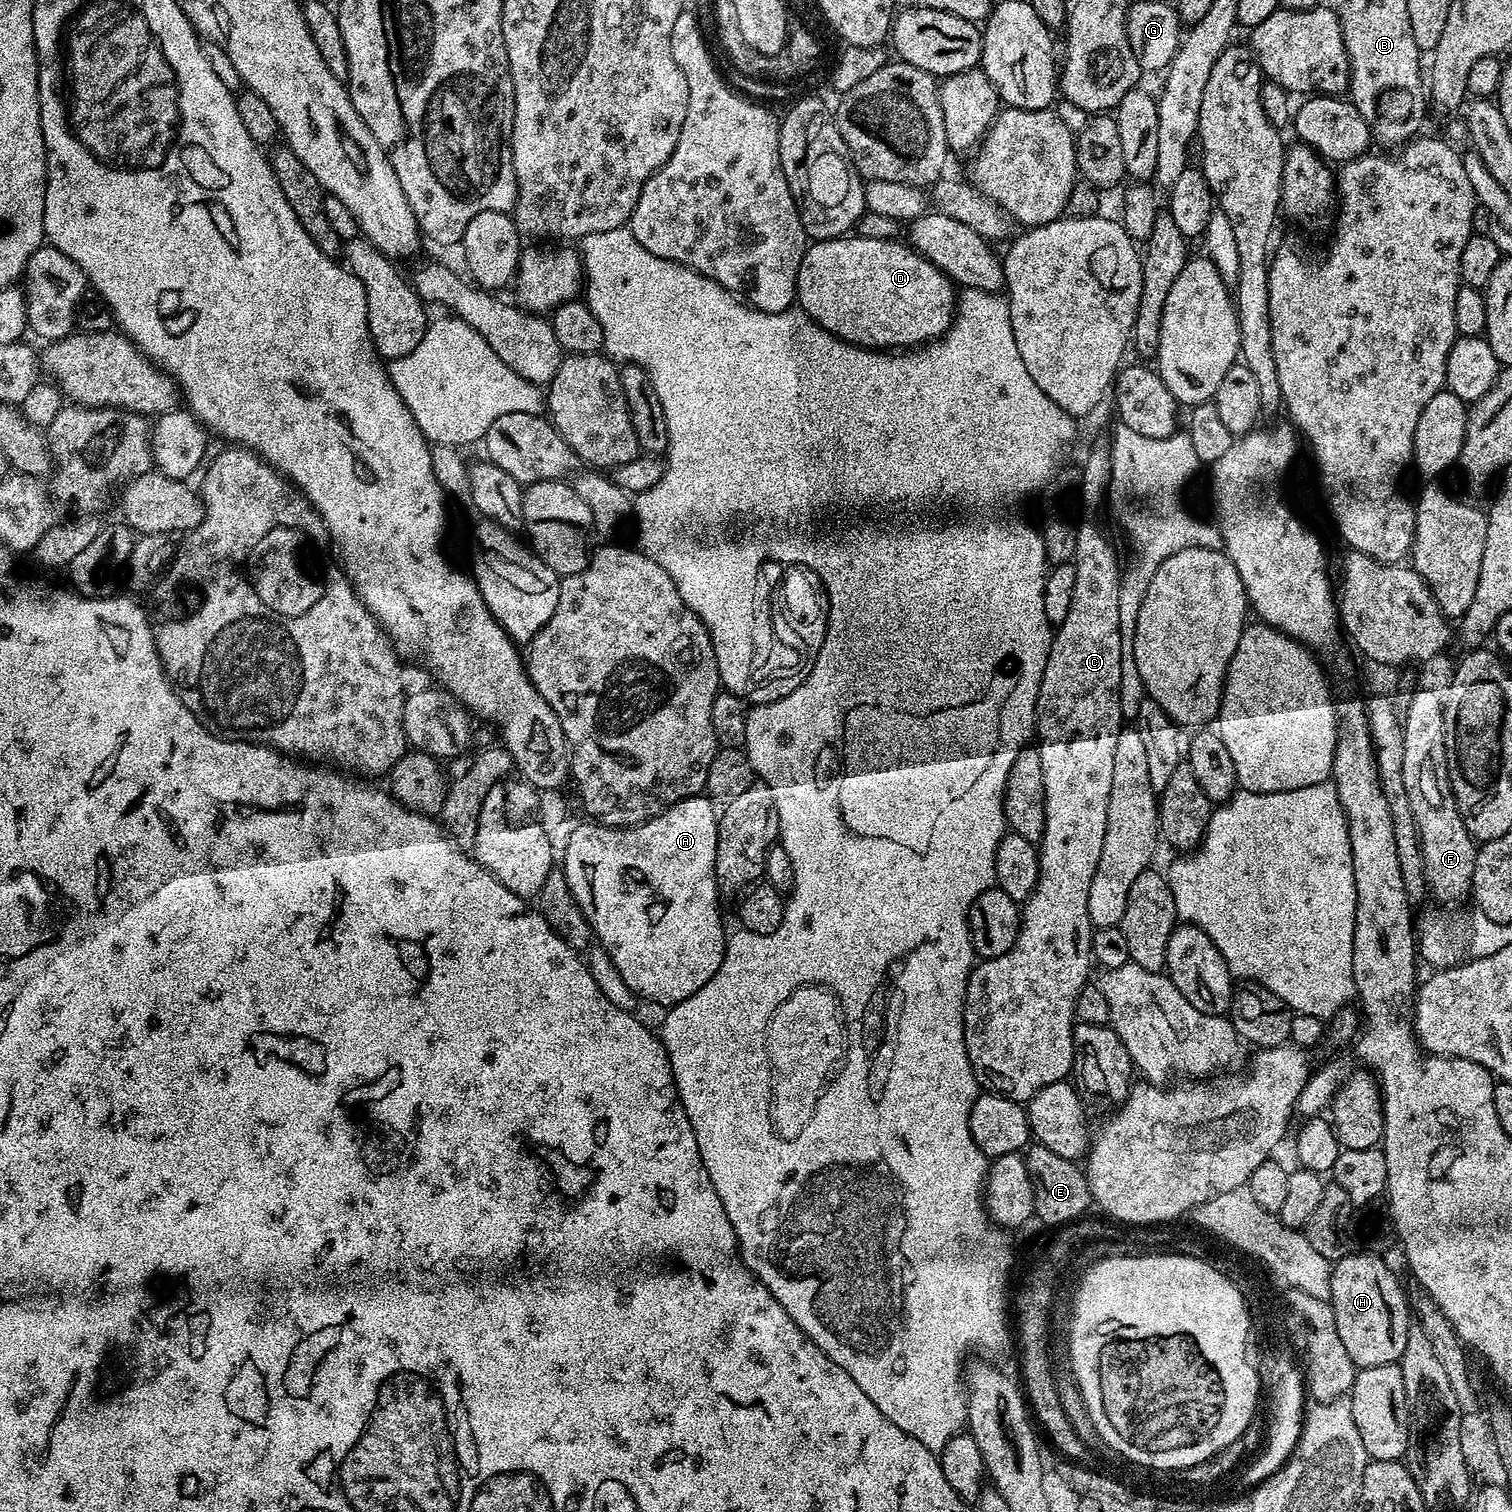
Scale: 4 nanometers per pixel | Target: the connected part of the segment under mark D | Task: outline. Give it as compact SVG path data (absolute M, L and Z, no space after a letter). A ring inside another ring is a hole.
M849 234L836 240L817 240L805 247L802 266L798 266L796 300L799 307L818 326L860 348L912 350L940 339L956 315L957 299L958 292L952 281L899 239L881 242L878 238Z

